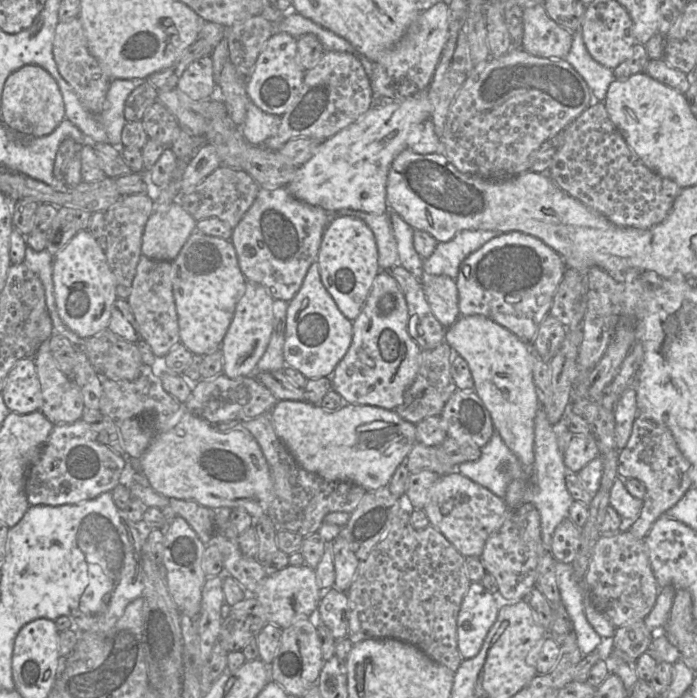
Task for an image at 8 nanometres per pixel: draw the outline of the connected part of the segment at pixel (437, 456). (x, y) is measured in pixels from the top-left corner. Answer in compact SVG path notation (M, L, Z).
M419 442L414 444L405 463L410 473L429 470L442 476L454 470L454 466L448 462L448 456L442 449Z

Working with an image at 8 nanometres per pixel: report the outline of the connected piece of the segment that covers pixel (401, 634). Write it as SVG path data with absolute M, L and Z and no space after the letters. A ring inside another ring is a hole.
M403 506L387 535L366 560L360 561L356 576L346 592L349 604L347 637L352 644L367 639L399 639L415 645L432 660L455 673L463 660L458 649L457 618L470 584L465 557L431 524L422 530L414 529L410 523L409 507Z

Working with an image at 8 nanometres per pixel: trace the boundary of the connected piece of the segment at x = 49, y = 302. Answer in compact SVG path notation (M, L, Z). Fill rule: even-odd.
M27 246L25 251L24 264L39 276L43 284L47 312L52 320L54 332L63 335L78 349L81 349L84 338L79 337L65 325L57 310L53 284L53 261L54 256L51 255L46 249L37 252L31 247Z

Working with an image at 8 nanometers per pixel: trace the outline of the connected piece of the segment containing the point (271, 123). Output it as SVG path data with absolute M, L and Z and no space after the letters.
M250 101L247 105L245 121L239 128L248 143L262 146L266 139L276 133L280 123L281 116L268 114Z

